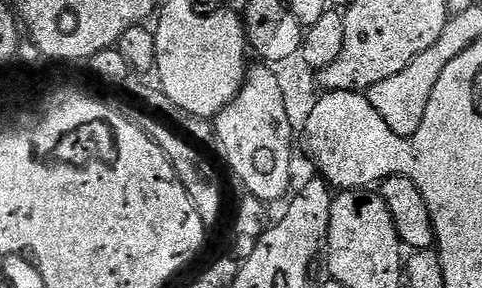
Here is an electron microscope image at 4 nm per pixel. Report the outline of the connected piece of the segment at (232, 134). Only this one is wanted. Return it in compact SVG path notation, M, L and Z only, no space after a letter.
M257 63L254 69L252 66L246 72L245 80L241 82L241 90L235 95L235 99L231 99L231 103L227 103L227 107L223 107L223 111L217 114L215 124L217 124L217 141L221 144L221 153L225 156L230 171L241 180L242 190L266 203L279 200L293 181L295 130L288 121L279 82L268 64Z

